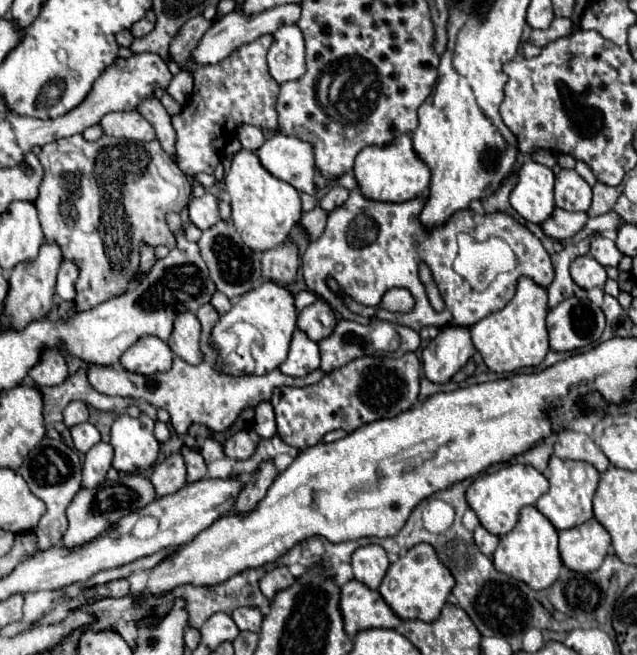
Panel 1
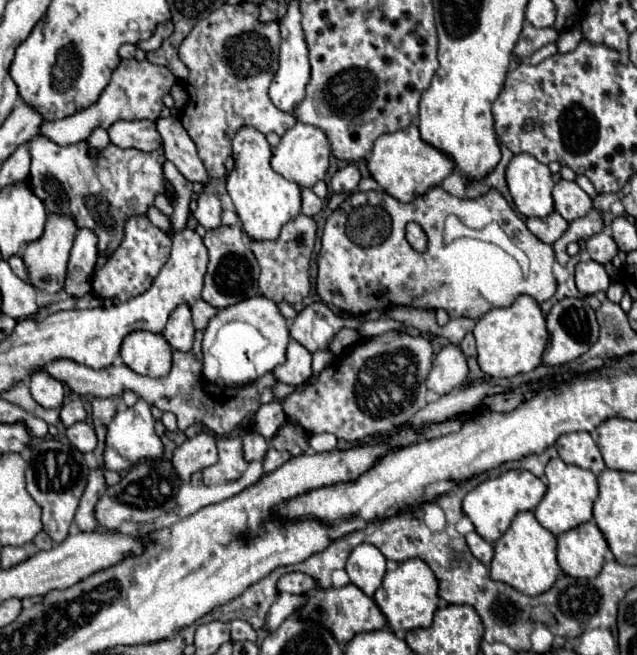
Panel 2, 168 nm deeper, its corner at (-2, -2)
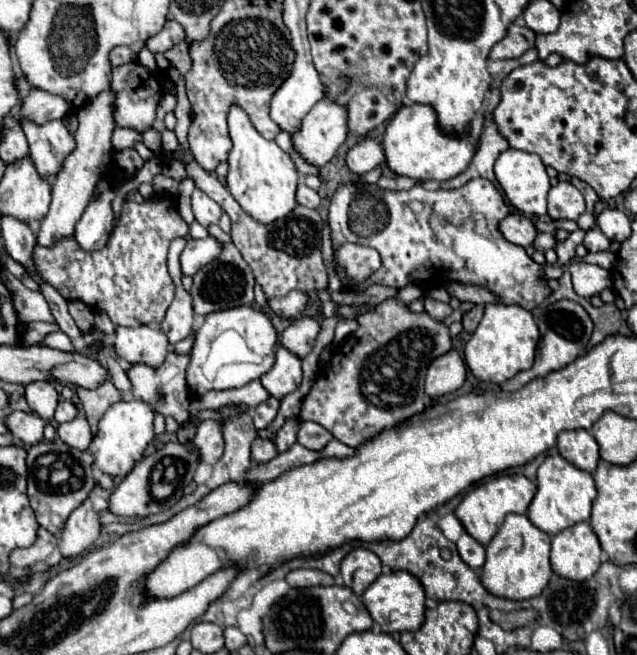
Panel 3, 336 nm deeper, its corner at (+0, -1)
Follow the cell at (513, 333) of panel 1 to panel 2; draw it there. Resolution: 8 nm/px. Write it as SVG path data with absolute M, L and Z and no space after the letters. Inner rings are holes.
M520 295L510 307L492 309L484 317L480 317L474 327L474 337L478 351L476 359L480 369L488 377L496 377L496 379L514 377L516 373L528 373L536 369L542 361L542 353L548 343L544 315L538 303L528 295Z

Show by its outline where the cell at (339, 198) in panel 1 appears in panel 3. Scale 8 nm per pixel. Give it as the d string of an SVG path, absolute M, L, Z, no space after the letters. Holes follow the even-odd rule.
M362 138L352 150L348 150L348 156L346 156L348 170L358 176L374 170L382 162L384 162L384 150L372 138Z

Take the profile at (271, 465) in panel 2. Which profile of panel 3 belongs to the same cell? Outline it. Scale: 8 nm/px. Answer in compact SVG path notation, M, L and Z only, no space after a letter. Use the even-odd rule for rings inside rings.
M288 420L288 422L280 428L280 432L276 434L274 444L276 444L276 448L278 448L278 452L280 452L280 454L282 454L282 452L286 452L286 450L296 442L298 426L300 426L300 422L298 422L298 420Z

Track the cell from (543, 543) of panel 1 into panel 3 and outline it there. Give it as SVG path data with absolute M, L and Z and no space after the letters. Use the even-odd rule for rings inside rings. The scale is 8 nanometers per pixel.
M508 514L492 542L486 546L486 564L482 566L482 584L494 596L526 600L538 596L552 576L550 536L536 528L526 514Z

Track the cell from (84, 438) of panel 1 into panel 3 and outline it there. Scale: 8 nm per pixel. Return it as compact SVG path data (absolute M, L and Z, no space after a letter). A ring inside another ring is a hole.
M78 416L72 422L60 424L58 426L58 436L68 446L74 446L78 450L86 450L90 446L90 442L92 442L92 432L90 432L90 426L88 426L84 416Z

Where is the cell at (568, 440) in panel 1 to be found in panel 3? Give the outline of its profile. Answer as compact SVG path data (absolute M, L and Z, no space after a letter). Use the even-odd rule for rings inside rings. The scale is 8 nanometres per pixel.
M564 430L558 434L558 452L580 470L594 472L598 466L598 444L588 430Z

